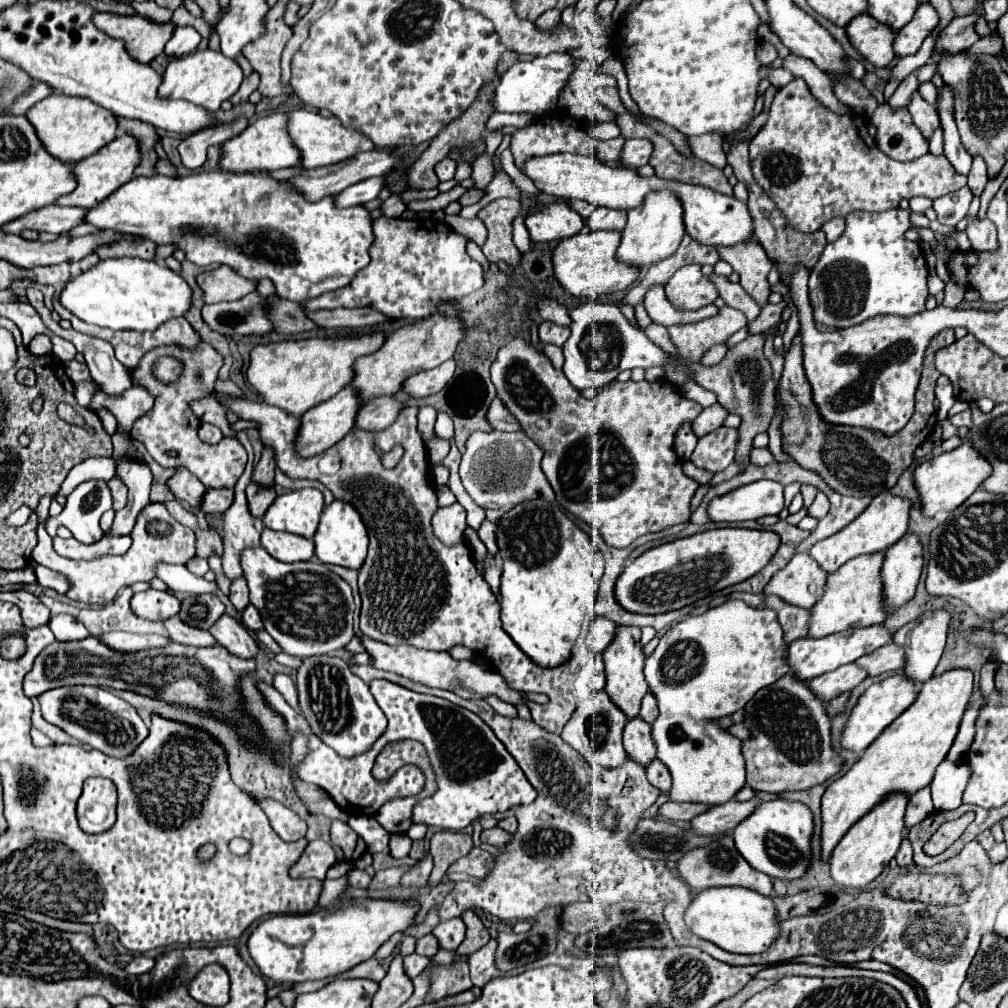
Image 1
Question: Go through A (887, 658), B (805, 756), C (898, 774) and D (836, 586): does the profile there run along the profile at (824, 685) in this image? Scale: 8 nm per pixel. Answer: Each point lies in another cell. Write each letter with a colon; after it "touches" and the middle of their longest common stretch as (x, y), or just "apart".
A: touches (862, 667)
B: touches (815, 695)
C: apart
D: apart

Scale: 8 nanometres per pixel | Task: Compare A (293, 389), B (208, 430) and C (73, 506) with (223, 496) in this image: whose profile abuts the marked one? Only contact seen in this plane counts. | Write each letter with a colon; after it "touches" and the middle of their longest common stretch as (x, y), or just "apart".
A: apart
B: apart
C: apart

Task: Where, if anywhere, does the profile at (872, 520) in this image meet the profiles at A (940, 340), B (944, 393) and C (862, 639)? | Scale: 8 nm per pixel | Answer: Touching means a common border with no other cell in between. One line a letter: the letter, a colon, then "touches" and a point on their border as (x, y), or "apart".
A: touches (880, 493)
B: apart
C: apart

